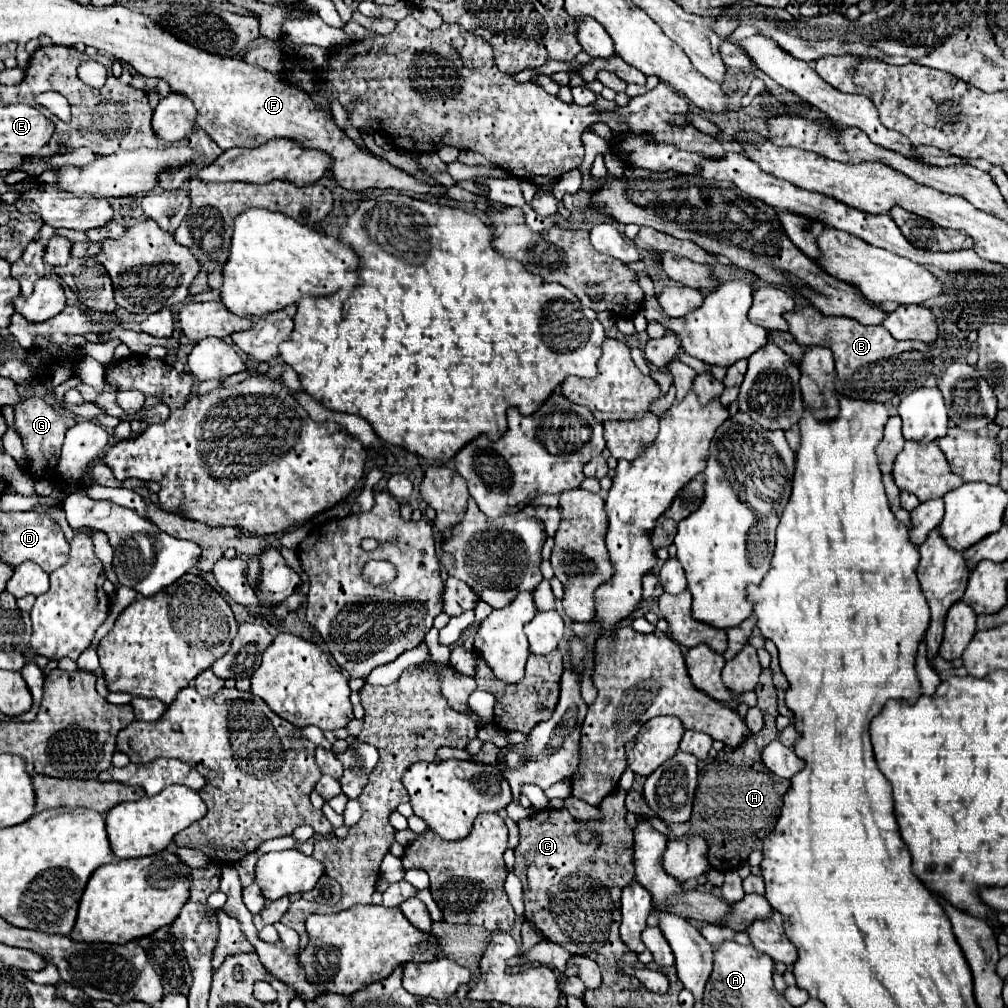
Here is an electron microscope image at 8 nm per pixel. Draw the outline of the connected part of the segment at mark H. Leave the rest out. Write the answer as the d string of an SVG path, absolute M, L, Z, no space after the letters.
M770 668L762 670L760 682L754 692L758 696L758 708L764 712L762 732L750 734L734 750L718 752L716 760L702 768L690 822L668 826L672 834L702 834L708 840L710 864L714 870L720 872L738 868L742 862L746 862L752 850L762 848L764 838L774 830L774 824L782 808L782 798L790 790L790 780L782 780L776 774L770 774L770 770L766 770L764 762L760 760L764 746L768 746L772 740L778 740L778 706Z

